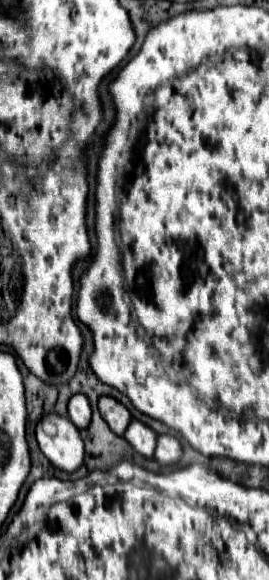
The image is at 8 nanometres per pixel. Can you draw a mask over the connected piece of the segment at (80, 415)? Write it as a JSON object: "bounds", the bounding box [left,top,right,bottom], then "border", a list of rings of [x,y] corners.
{"bounds":[68,394,92,428],"border":[[[74,394],[68,404],[68,418],[76,424],[76,428],[86,428],[92,418],[90,402],[84,394]]]}

